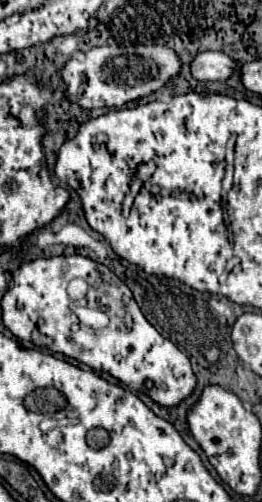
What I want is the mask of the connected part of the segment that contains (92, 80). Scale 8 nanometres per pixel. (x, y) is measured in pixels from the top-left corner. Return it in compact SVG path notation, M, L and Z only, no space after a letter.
M96 46L84 52L84 60L70 58L62 68L66 98L80 108L120 108L130 100L142 98L174 78L180 72L180 60L164 46Z

